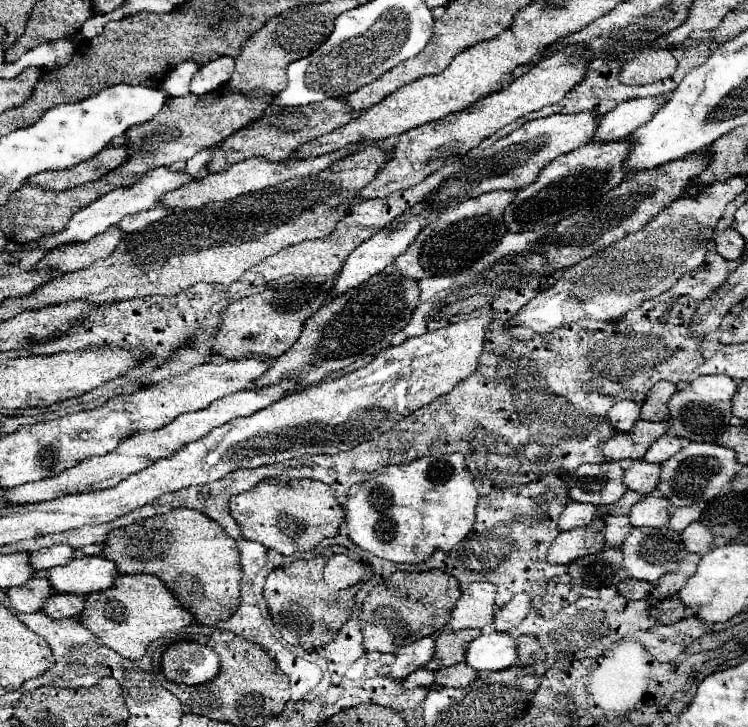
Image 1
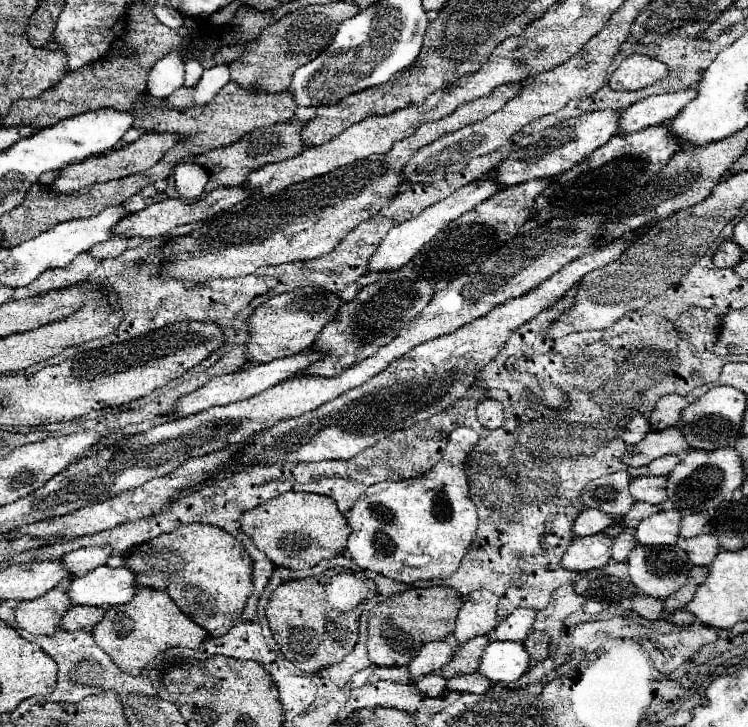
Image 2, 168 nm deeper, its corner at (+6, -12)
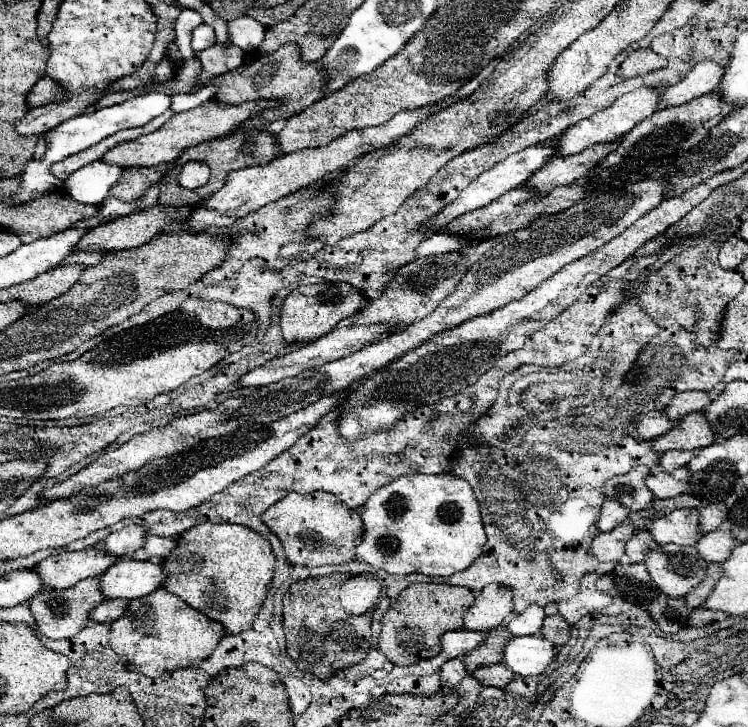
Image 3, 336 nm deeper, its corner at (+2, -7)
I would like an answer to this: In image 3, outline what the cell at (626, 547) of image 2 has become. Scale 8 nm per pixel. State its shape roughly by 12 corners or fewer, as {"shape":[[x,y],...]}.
{"shape":[[636,531],[626,543],[630,563],[642,563],[656,547],[648,531]]}

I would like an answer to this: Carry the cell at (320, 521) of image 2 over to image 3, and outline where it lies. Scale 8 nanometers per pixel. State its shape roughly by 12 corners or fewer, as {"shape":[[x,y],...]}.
{"shape":[[332,493],[262,513],[292,565],[354,559],[360,515]]}

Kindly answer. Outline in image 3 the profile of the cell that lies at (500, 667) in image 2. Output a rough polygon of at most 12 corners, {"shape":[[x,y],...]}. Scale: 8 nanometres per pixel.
{"shape":[[538,635],[512,637],[502,663],[520,677],[540,675],[556,647]]}

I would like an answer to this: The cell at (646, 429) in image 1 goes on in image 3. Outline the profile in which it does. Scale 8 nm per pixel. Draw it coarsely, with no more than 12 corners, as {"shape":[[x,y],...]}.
{"shape":[[702,413],[680,419],[652,439],[652,449],[700,449],[714,443]]}

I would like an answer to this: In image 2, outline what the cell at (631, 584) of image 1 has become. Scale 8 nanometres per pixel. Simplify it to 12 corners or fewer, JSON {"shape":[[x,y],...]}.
{"shape":[[638,594],[632,610],[656,622],[664,614],[664,602]]}

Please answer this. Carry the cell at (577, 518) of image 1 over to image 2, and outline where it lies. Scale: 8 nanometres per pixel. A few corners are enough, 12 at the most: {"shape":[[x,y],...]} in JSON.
{"shape":[[598,508],[578,516],[576,536],[592,536],[614,524],[614,516]]}

